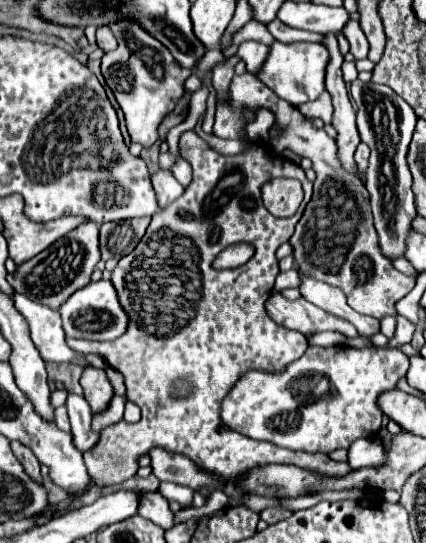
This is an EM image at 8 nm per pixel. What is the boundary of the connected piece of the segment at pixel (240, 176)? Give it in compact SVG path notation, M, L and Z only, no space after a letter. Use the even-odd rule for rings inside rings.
M243 128L243 136L239 138L245 148L243 152L235 156L223 156L209 148L209 144L197 136L195 130L183 132L179 140L179 152L181 156L193 166L193 180L185 188L183 196L179 196L175 202L171 202L161 212L153 214L153 220L137 244L137 248L119 260L119 264L113 270L111 282L117 288L121 306L127 310L131 324L129 330L113 340L113 342L91 342L81 338L67 338L67 344L77 352L93 352L103 356L109 366L125 374L125 386L127 386L127 398L135 402L141 408L141 420L135 424L129 424L125 420L107 426L101 430L99 444L91 448L91 452L85 452L85 466L91 478L95 478L97 484L117 484L121 480L131 478L137 472L137 458L147 454L149 448L161 446L165 450L181 452L189 458L193 458L201 468L213 470L221 474L223 478L231 480L239 472L245 472L253 466L263 464L295 464L301 468L317 470L327 476L343 476L351 470L347 462L335 462L327 454L309 454L309 452L295 452L287 448L279 448L275 444L267 444L265 440L249 440L247 436L239 432L231 432L225 424L221 424L219 408L223 398L231 392L231 386L239 382L247 372L251 370L265 370L265 372L281 372L287 364L295 362L303 356L307 350L307 338L295 330L287 330L279 324L275 324L267 312L265 302L273 292L275 276L279 274L275 250L289 242L295 224L299 222L307 202L311 200L313 184L305 178L305 172L301 166L285 160L283 156L269 150L267 144L255 142L247 136ZM267 178L297 178L303 184L305 200L301 202L299 210L291 218L275 218L261 200L261 186L267 182ZM235 242L249 242L255 246L253 258L233 270L215 270L211 266L213 258L221 248L231 246ZM185 380L189 386L189 394L185 398L173 396L173 384Z

